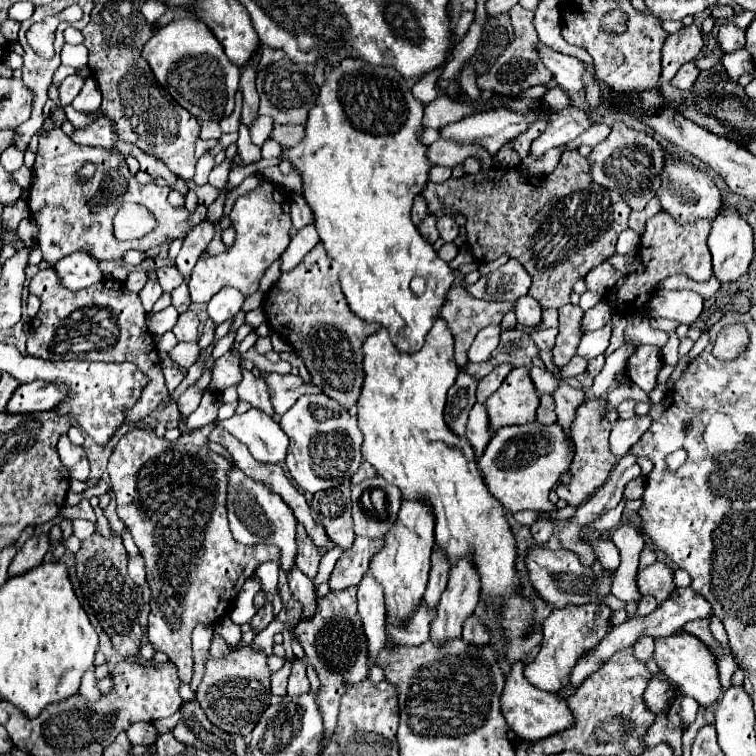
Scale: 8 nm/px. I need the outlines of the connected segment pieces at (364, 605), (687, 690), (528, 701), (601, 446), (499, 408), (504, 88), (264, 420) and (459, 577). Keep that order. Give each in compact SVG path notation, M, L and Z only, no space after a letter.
M366 573L358 585L358 613L364 623L364 631L370 647L370 661L378 651L386 645L386 607L384 607L384 591L376 579Z
M676 633L670 637L656 637L654 639L654 659L658 663L658 667L672 679L678 683L680 691L684 695L694 697L700 705L712 705L718 697L720 697L720 679L718 679L718 669L716 669L716 657L714 653L710 653L710 649L702 643L698 643L698 639L694 639L694 635L690 633Z
M516 661L510 675L506 677L506 691L502 693L502 713L504 719L508 723L508 727L522 739L528 741L540 741L546 739L550 735L562 733L568 727L574 725L574 717L570 713L570 707L566 703L566 699L560 699L558 695L550 695L544 693L540 689L536 689L534 685L526 683L524 673L524 663Z
M586 397L582 401L582 405L576 409L576 417L570 425L570 435L576 445L576 455L574 455L574 461L570 467L572 481L568 485L558 485L556 495L558 495L558 499L566 501L572 507L582 505L598 487L602 487L616 463L616 457L610 455L610 445L608 445L612 423L604 417L606 405L608 403L602 397Z
M516 367L504 383L486 399L490 427L496 431L504 425L524 425L536 419L540 405L538 391L526 367Z
M514 5L510 11L510 23L514 29L514 37L510 41L510 45L504 49L504 53L496 59L496 63L492 65L492 69L486 75L478 77L478 89L480 91L494 91L500 95L520 95L524 89L528 87L536 87L536 85L548 85L550 83L550 71L546 71L546 67L542 67L542 61L538 59L538 55L534 55L534 43L538 43L538 35L536 29L532 25L534 19L534 11L528 11L520 5Z
M250 409L244 415L232 415L230 419L216 421L216 425L224 427L238 441L242 441L256 461L278 463L286 457L286 433L264 411Z
M460 559L450 569L448 587L440 597L430 639L446 643L460 637L462 623L470 617L480 599L480 575L470 559Z

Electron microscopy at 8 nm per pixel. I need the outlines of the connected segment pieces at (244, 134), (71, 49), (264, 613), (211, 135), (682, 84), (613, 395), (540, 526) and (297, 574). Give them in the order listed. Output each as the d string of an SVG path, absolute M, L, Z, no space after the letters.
M242 122L240 123L238 133L239 137L236 144L242 167L258 162L262 158L261 148L252 143L249 130Z
M64 45L60 56L61 63L74 67L76 71L88 63L88 49L84 45Z
M264 605L256 615L254 615L250 625L254 631L262 631L272 621L272 605Z
M202 121L200 139L208 141L208 139L218 139L220 135L222 135L222 131L220 131L220 123L218 121Z
M690 61L690 63L684 63L684 65L678 69L676 77L674 77L670 83L672 83L674 87L682 89L682 91L688 91L688 89L692 89L692 85L696 83L698 75L700 75L700 69L696 67L694 61Z
M620 385L606 393L607 401L617 407L623 400L633 398L632 388L629 385Z
M540 519L540 521L536 521L536 523L530 527L530 533L532 533L532 537L534 537L534 541L536 541L538 545L544 545L544 543L550 539L550 535L552 535L552 521L550 521L550 519Z
M292 567L290 573L288 573L288 585L290 585L290 589L292 589L292 595L304 605L302 619L308 619L310 615L314 615L314 611L316 611L316 601L314 601L312 581L310 581L298 567Z

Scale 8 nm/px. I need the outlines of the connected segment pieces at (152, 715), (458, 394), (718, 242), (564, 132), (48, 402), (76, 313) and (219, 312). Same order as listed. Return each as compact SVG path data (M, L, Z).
M120 661L112 669L110 677L114 683L120 683L120 687L118 687L118 713L120 713L120 717L124 717L124 721L128 725L134 721L152 723L156 719L170 717L182 705L182 697L178 695L180 679L176 675L176 667L172 661L166 661L160 669L156 669L152 665L142 667L132 661Z
M460 371L456 383L448 389L448 399L444 407L444 421L456 435L466 435L468 411L476 403L476 381L474 377Z
M720 209L718 215L710 221L712 229L708 235L708 247L712 253L712 263L714 263L714 275L718 277L720 283L730 283L742 277L752 261L754 255L754 245L752 245L752 227L748 221L734 209Z
M574 105L550 115L546 131L538 139L532 141L530 157L540 159L548 149L560 147L560 145L576 139L590 125L592 125L590 115L586 111L582 111L580 107L574 107Z
M32 381L24 383L14 391L6 413L34 413L50 411L68 399L68 387L50 383L50 381Z
M48 267L46 271L38 271L32 277L28 289L32 295L40 297L42 307L30 323L26 355L40 357L46 361L130 361L138 365L150 377L150 383L144 389L144 395L138 399L136 407L128 411L126 423L142 421L168 395L162 365L154 349L152 335L146 329L146 311L140 303L140 297L136 293L130 293L124 283L110 279L110 283L102 283L102 289L98 291L70 291L58 283L54 269Z
M224 287L222 291L218 291L218 295L214 295L208 303L208 315L210 319L220 325L232 317L238 315L242 303L246 297L242 297L242 293L234 287Z

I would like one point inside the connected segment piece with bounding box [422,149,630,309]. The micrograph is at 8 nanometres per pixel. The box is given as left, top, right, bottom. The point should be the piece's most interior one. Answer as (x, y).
(559, 226)

